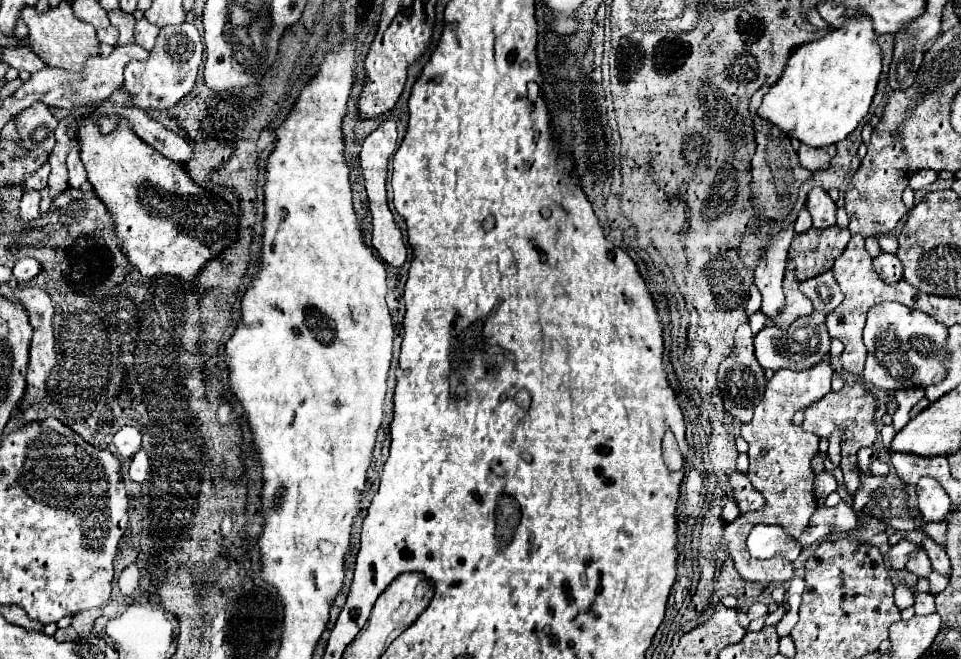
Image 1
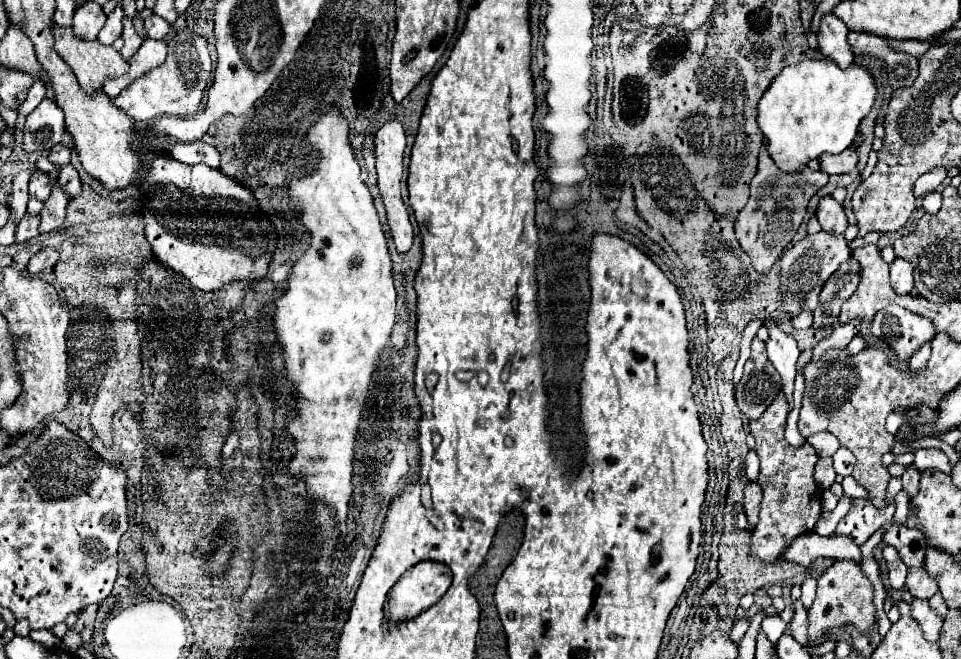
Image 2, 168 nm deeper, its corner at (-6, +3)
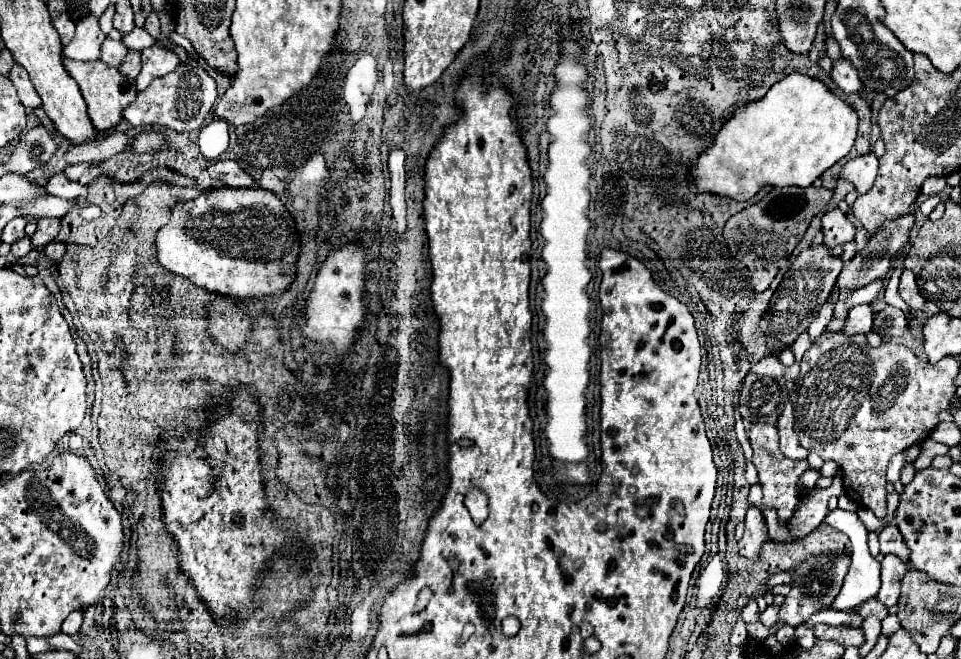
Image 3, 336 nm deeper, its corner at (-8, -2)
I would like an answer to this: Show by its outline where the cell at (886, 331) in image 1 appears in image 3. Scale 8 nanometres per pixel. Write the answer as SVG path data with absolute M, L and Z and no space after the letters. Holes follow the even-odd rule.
M885 306L875 314L873 328L879 328L885 338L895 338L895 336L899 338L899 336L903 336L903 332L907 328L905 312L899 308L893 308L893 306Z

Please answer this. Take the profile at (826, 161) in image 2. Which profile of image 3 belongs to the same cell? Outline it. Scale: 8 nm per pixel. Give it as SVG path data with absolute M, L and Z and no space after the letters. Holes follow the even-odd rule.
M869 152L865 156L849 160L843 166L841 176L847 178L857 188L857 194L865 194L873 186L873 180L877 176L877 166L879 166L877 156L873 152Z

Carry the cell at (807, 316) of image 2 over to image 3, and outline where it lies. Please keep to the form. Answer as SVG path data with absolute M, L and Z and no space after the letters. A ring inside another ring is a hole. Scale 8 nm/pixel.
M803 332L803 334L797 338L797 342L791 346L791 352L795 354L795 360L797 360L797 362L803 358L803 354L809 350L811 344L813 344L813 342L811 342L811 338L809 338L807 332Z

